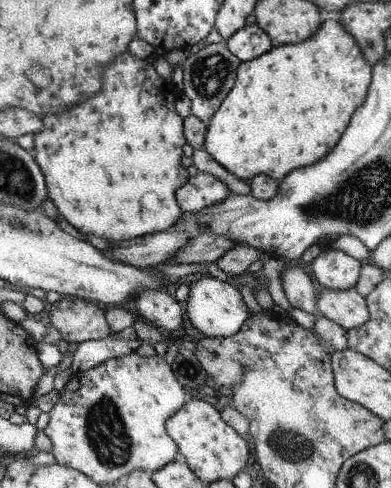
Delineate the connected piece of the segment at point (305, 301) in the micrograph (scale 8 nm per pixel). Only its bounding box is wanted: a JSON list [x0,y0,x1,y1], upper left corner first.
[282,266,319,317]

